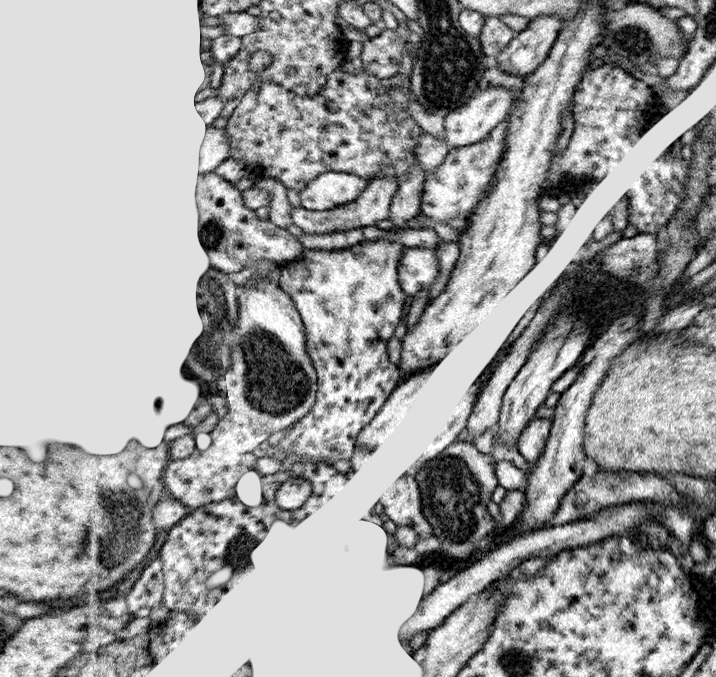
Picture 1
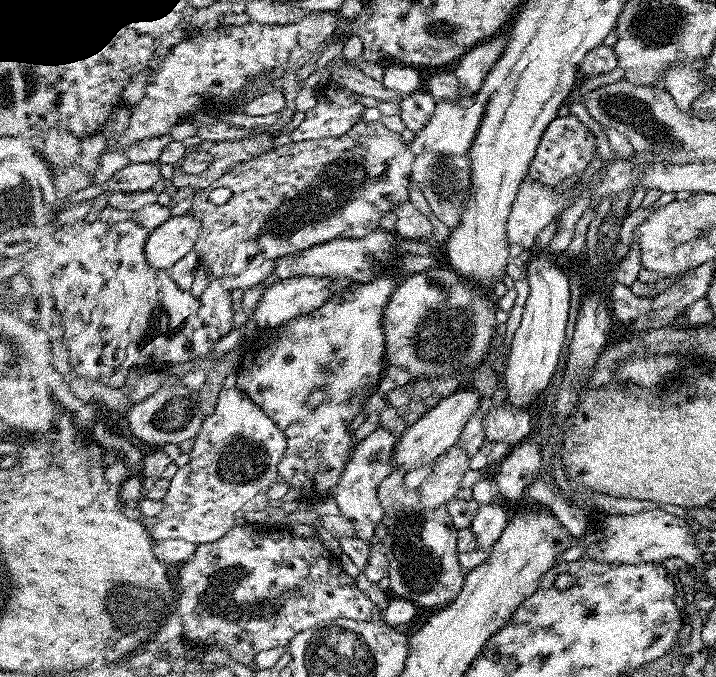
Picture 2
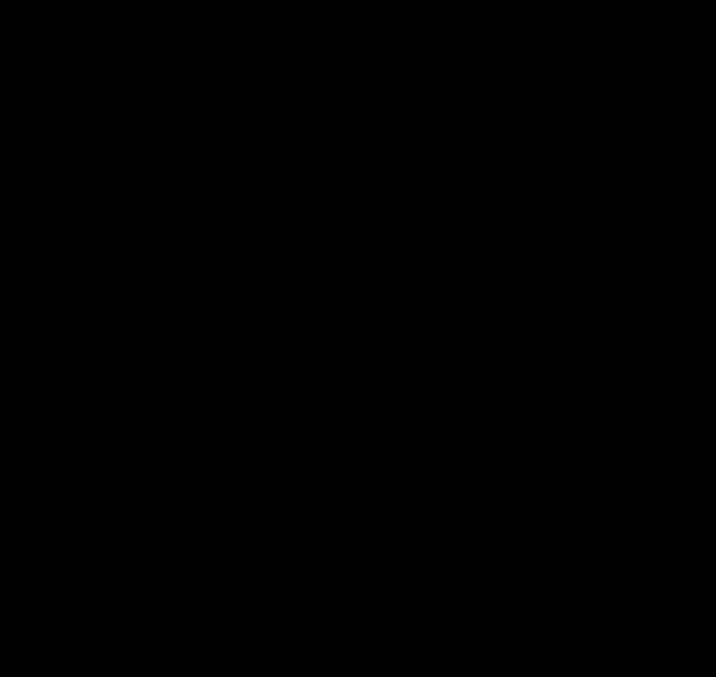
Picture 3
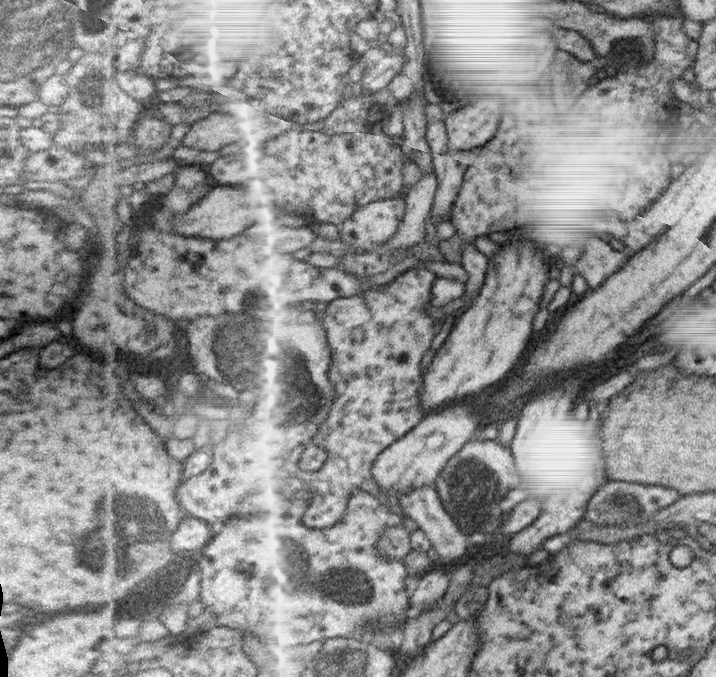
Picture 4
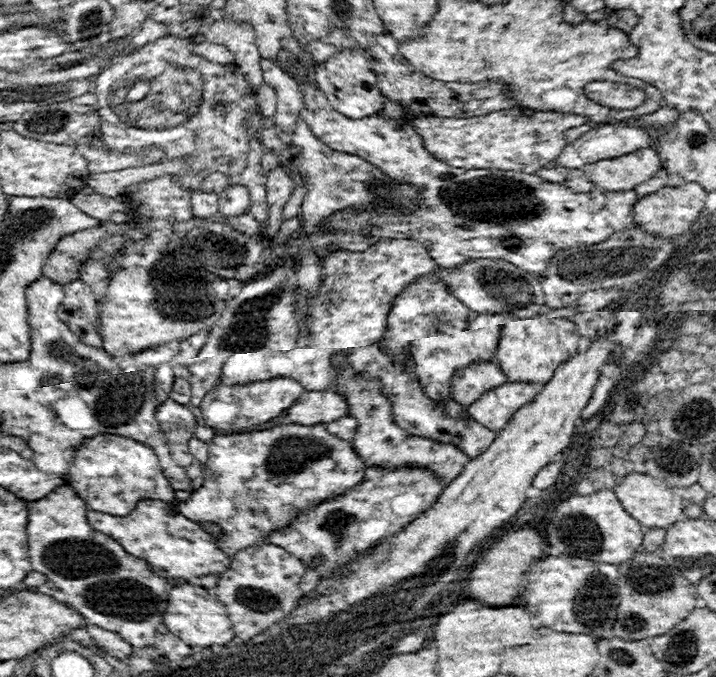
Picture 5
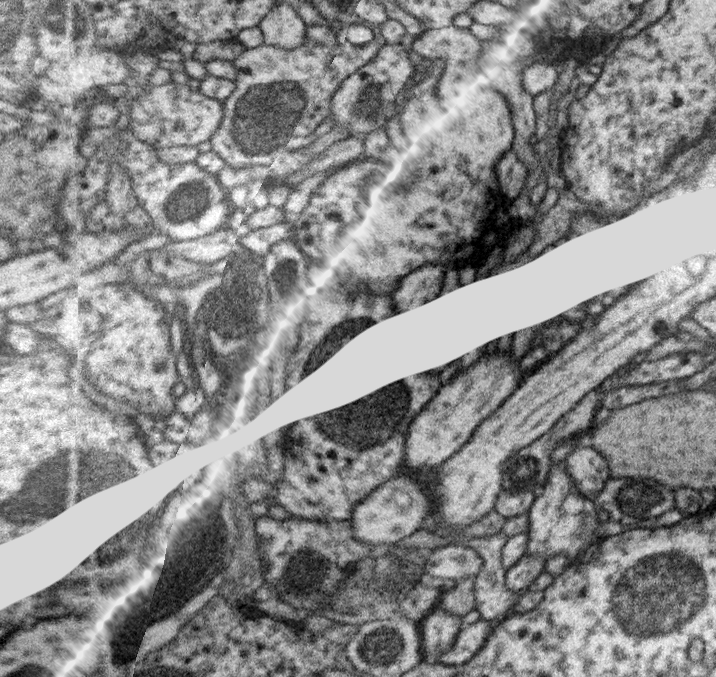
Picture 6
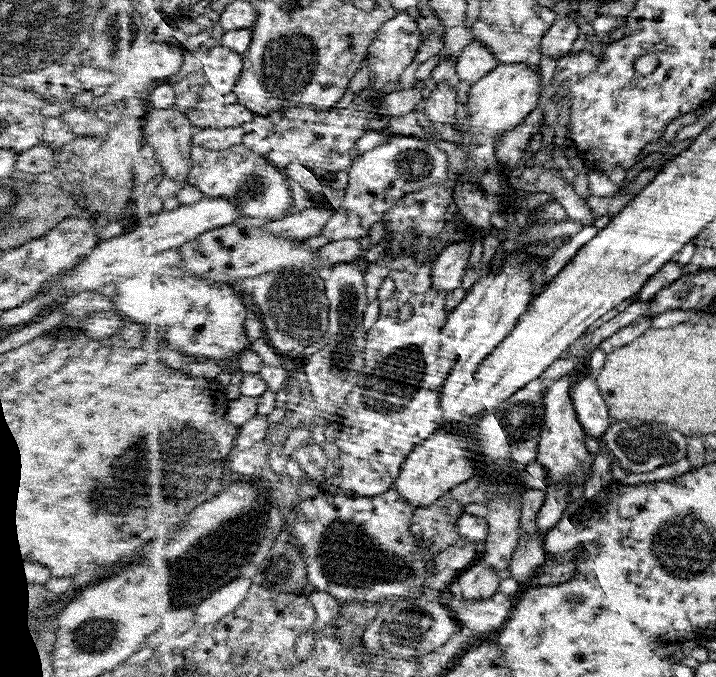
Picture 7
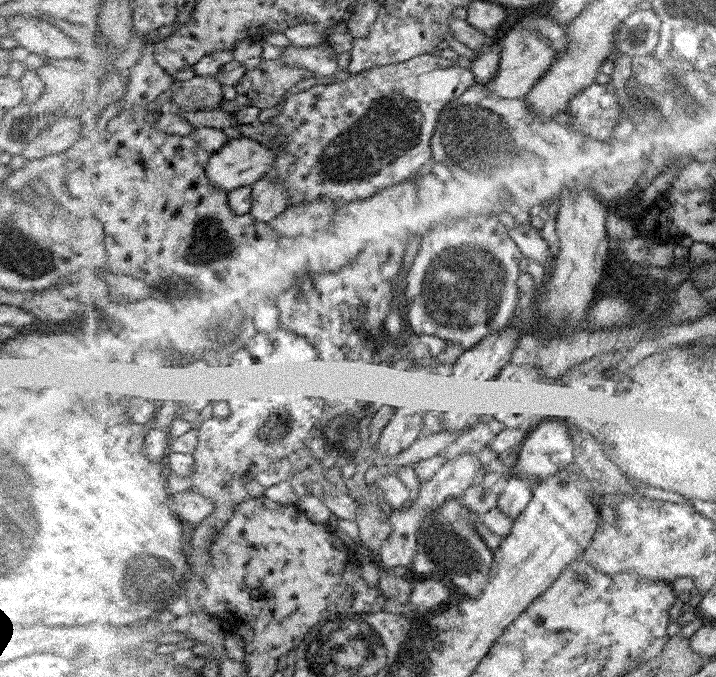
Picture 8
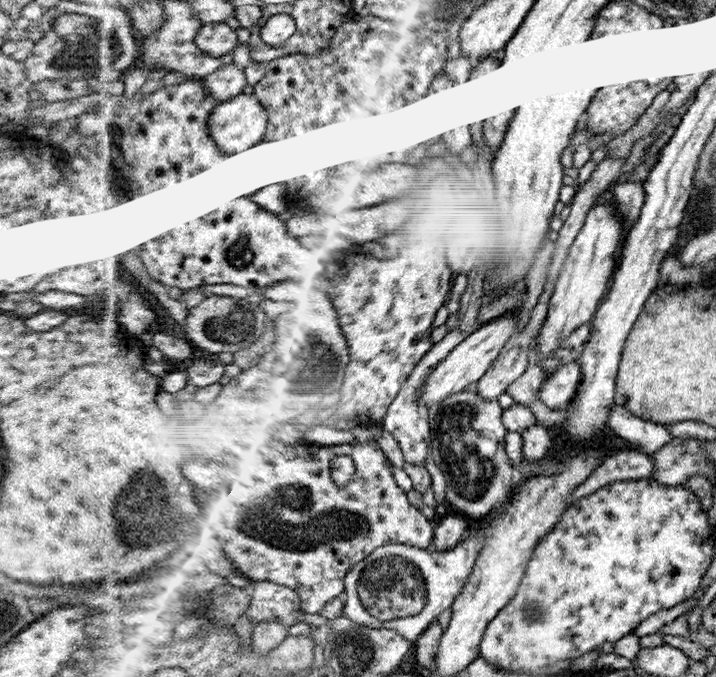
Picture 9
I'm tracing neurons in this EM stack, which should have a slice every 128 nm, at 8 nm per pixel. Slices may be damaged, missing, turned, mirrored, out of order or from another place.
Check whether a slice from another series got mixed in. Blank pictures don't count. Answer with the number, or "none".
5

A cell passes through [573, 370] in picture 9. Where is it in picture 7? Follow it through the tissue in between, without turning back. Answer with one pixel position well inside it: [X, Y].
[591, 408]

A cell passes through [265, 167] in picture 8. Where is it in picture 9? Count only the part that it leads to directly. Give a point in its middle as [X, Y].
[240, 126]

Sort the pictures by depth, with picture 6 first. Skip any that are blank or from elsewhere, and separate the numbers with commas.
6, 7, 4, 1, 9, 2, 8

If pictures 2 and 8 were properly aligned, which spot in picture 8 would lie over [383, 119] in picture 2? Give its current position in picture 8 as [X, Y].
[451, 56]

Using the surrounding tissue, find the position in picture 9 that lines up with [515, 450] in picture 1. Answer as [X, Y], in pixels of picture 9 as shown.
[541, 398]

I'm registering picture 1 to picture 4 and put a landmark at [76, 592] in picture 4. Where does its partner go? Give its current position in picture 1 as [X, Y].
[63, 577]

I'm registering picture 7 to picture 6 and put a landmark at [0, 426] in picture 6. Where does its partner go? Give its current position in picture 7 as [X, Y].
[70, 403]

